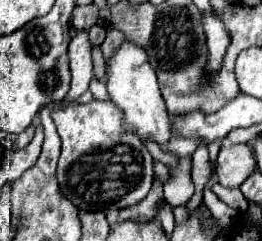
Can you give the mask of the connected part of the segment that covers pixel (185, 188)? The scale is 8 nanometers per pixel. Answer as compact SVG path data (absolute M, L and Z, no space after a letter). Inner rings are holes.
M179 158L175 170L171 170L169 182L163 186L164 198L171 206L187 204L193 196L193 182L191 179L191 158Z

